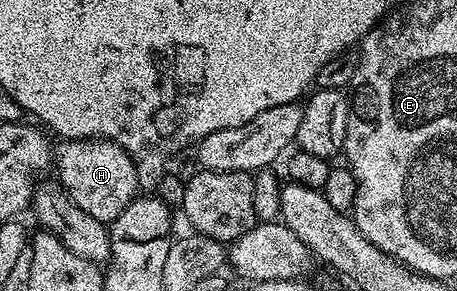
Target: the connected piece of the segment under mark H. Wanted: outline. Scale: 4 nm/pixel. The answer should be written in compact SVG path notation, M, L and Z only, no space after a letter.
M69 139L58 145L57 179L62 189L89 216L106 225L114 223L116 217L136 198L140 190L138 187L141 187L133 156L112 139Z

